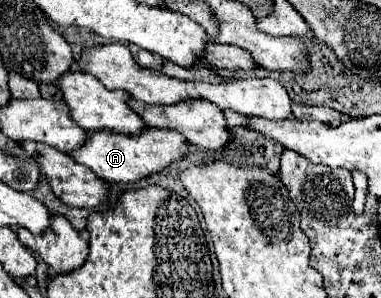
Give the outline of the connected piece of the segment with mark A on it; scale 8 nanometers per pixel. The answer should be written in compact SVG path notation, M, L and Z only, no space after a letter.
M145 129L141 135L133 135L133 137L127 137L121 133L109 133L109 131L105 133L91 131L87 143L69 155L77 163L87 165L91 171L95 171L105 181L135 183L183 159L187 155L187 145L189 145L187 139L181 137L181 133L171 131L171 129Z

